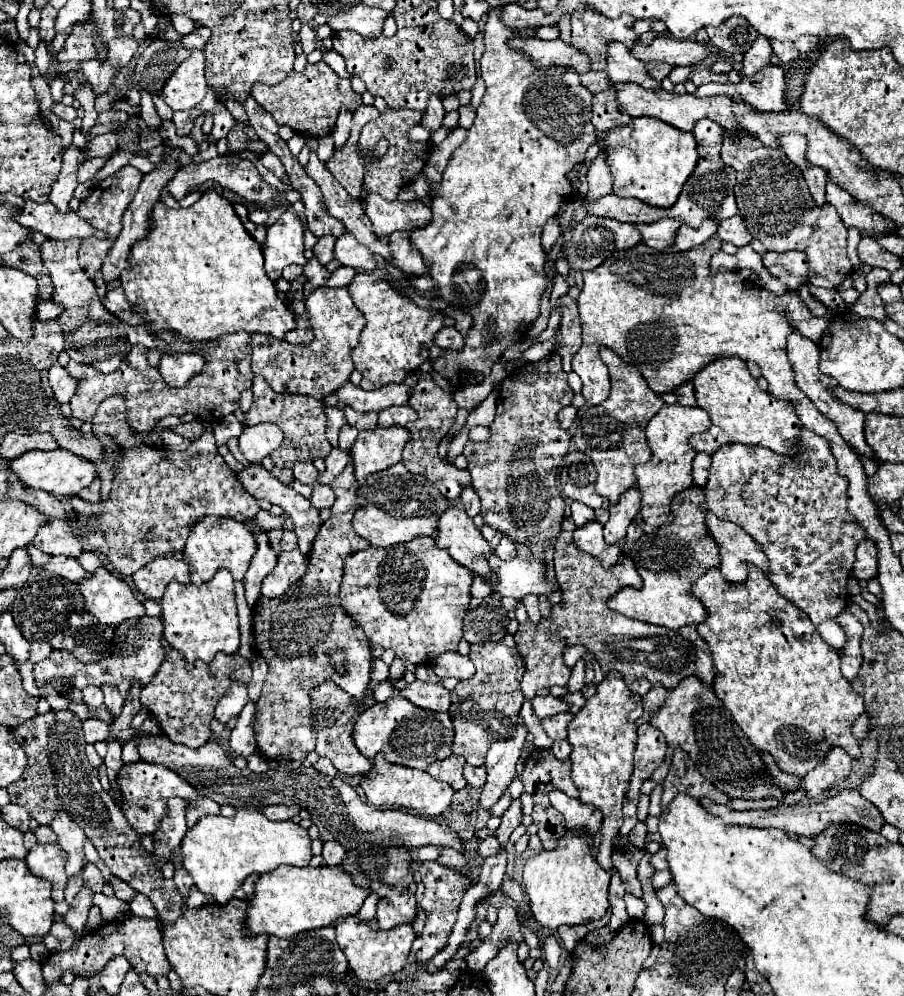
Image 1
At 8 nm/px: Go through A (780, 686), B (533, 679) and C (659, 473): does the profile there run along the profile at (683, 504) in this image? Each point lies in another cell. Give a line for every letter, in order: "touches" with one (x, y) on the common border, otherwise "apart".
A: touches (699, 598)
B: touches (635, 587)
C: touches (671, 507)

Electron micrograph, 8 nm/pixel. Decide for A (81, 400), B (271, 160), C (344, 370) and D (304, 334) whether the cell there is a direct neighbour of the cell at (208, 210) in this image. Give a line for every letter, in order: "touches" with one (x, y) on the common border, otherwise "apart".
A: touches (232, 333)
B: apart
C: touches (268, 335)
D: touches (292, 329)

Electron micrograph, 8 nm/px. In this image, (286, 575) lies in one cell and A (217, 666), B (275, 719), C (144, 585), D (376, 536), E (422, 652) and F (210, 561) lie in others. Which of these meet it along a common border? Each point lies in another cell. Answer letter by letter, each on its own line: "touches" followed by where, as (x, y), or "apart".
A: apart
B: touches (281, 595)
C: apart
D: apart
E: apart
F: apart

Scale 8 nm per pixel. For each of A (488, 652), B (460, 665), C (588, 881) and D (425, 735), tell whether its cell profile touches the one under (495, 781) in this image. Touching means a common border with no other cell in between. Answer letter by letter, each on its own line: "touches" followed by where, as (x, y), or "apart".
A: touches (496, 741)
B: apart
C: apart
D: apart

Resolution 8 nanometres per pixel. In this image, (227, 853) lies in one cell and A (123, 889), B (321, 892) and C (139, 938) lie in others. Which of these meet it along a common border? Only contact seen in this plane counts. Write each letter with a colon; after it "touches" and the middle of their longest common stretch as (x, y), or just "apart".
A: apart
B: touches (285, 865)
C: apart

